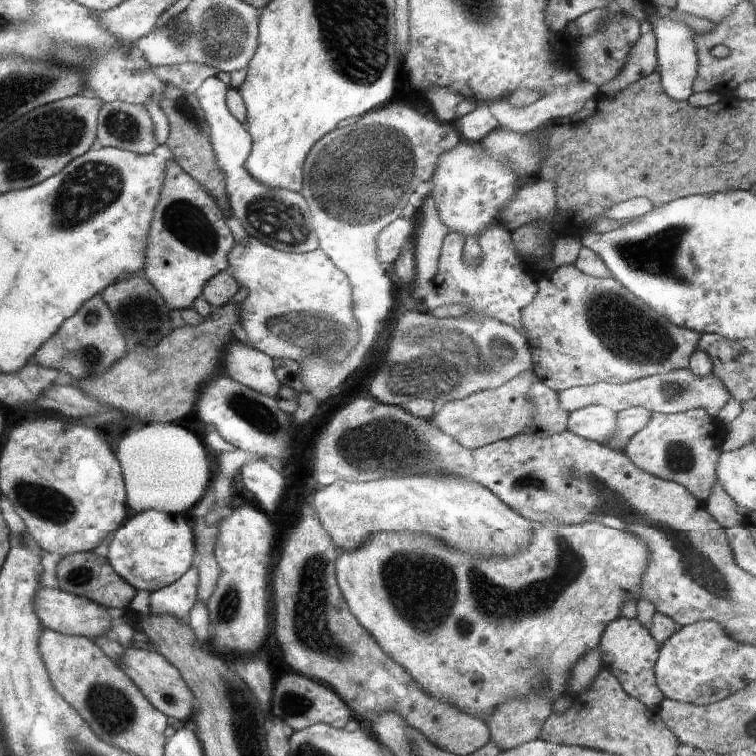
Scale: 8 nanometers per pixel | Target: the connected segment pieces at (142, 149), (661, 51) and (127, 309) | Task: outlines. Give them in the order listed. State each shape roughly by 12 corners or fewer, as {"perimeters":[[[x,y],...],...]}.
{"perimeters":[[[101,105],[97,140],[136,154],[158,147],[146,107]],[[648,14],[664,92],[687,101],[698,76],[696,32]],[[143,275],[101,291],[128,350],[175,329]]]}

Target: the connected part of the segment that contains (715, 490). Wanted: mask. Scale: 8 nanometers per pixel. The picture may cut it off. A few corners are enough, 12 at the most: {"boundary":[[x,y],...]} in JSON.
{"boundary":[[717,479],[704,503],[724,528],[745,524]]}

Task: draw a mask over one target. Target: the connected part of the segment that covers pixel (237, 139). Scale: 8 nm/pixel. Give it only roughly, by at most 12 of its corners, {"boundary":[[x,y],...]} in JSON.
{"boundary":[[217,76],[195,95],[248,236],[288,253],[318,249],[304,196],[246,172],[252,138]]}

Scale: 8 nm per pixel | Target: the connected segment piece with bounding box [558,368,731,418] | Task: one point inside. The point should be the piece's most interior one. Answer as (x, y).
(677, 391)

